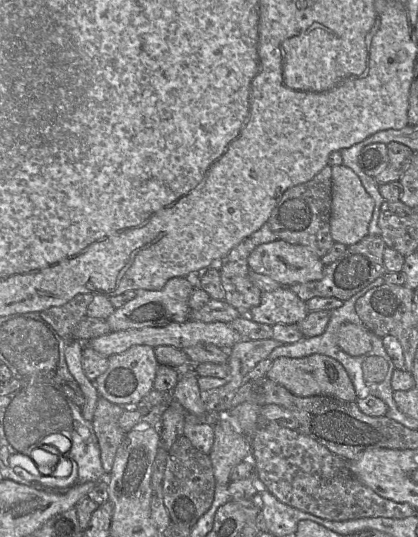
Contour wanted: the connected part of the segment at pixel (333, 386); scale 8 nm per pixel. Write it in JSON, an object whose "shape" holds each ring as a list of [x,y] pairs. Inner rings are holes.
{"shape":[[[312,354],[302,358],[279,357],[273,360],[265,377],[300,397],[319,395],[344,401],[356,401],[358,399],[353,383],[344,367],[337,360],[323,354]]]}

